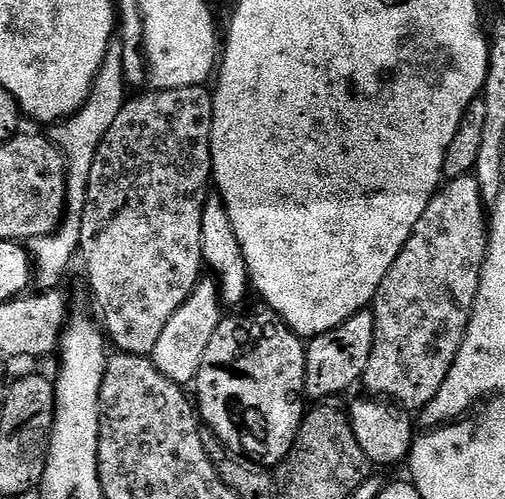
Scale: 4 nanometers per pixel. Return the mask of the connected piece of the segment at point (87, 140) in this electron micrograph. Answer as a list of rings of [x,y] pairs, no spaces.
[[[113,43],[108,48],[106,59],[92,84],[88,101],[74,116],[66,117],[63,121],[51,126],[50,140],[60,148],[65,158],[77,157],[78,160],[84,161],[83,163],[92,162],[106,131],[110,131],[114,119],[118,119],[118,111],[122,111],[126,100],[124,89],[126,90],[126,82],[122,71],[122,47],[118,43]]]

